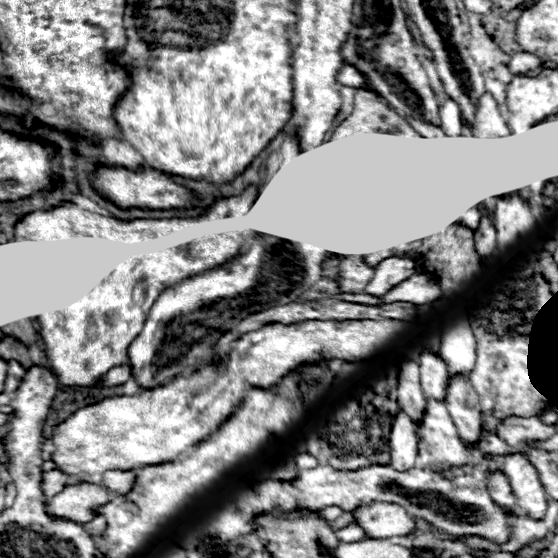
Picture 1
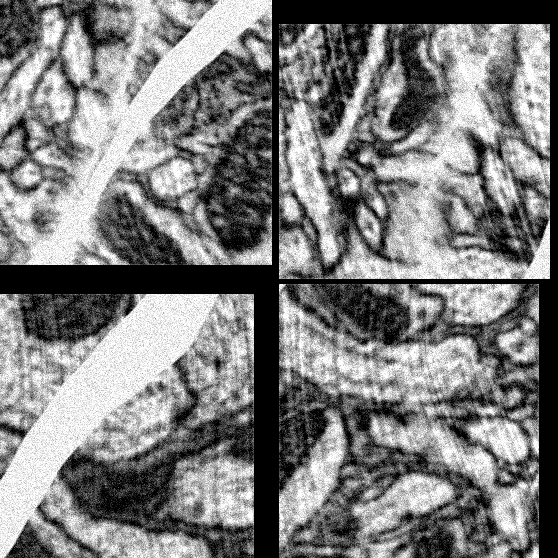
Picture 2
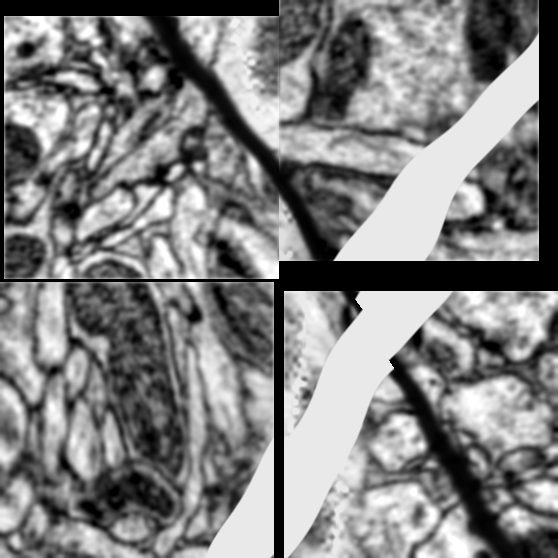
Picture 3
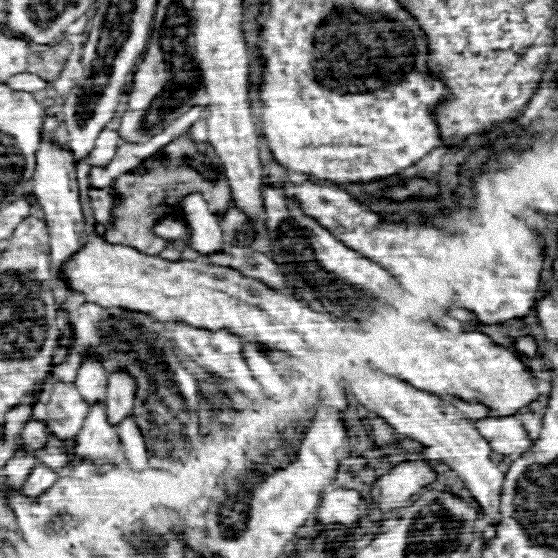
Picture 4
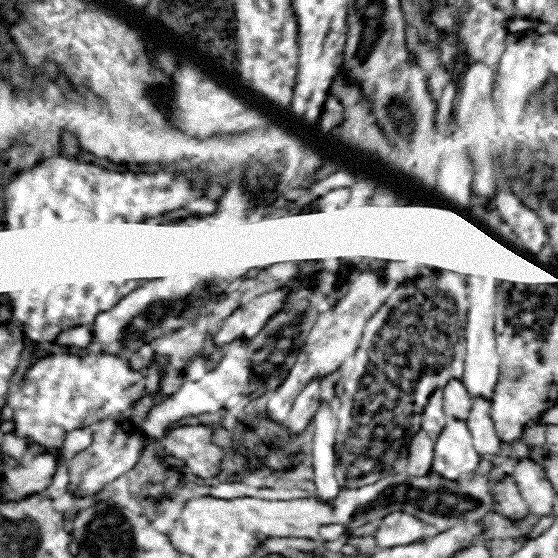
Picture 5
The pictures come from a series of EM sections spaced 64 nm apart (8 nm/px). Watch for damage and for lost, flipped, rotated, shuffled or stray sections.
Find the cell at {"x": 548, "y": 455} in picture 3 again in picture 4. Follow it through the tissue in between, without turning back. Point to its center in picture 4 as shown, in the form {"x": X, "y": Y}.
{"x": 533, "y": 422}

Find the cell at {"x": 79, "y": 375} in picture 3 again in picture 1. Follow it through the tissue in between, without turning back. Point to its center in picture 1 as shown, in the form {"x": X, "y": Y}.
{"x": 431, "y": 366}

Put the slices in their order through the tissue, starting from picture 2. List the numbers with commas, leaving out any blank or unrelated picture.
2, 4, 1, 5, 3

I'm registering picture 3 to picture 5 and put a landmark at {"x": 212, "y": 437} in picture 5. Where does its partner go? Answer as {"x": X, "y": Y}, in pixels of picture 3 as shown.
{"x": 396, "y": 430}

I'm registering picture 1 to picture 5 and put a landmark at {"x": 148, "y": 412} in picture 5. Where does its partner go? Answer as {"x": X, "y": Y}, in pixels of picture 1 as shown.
{"x": 189, "y": 465}

